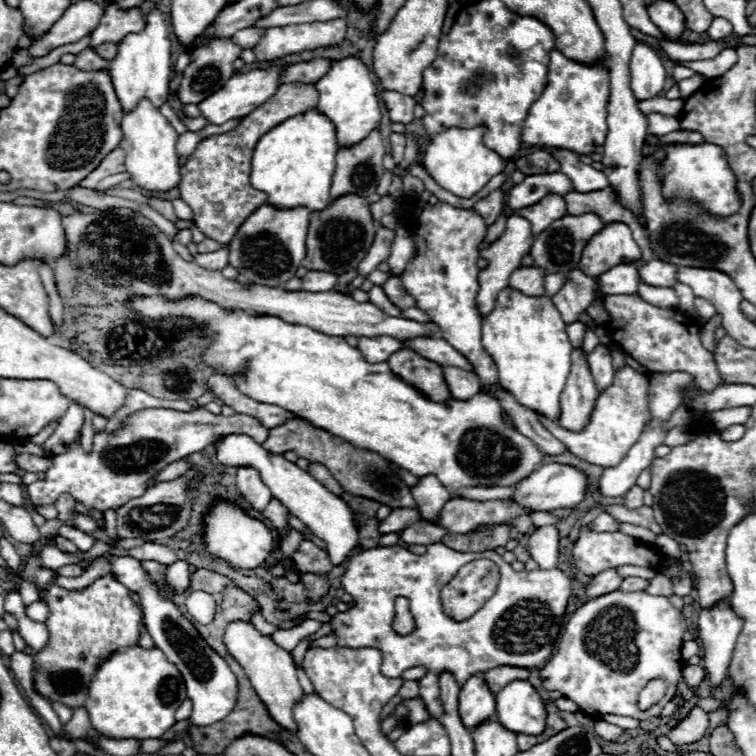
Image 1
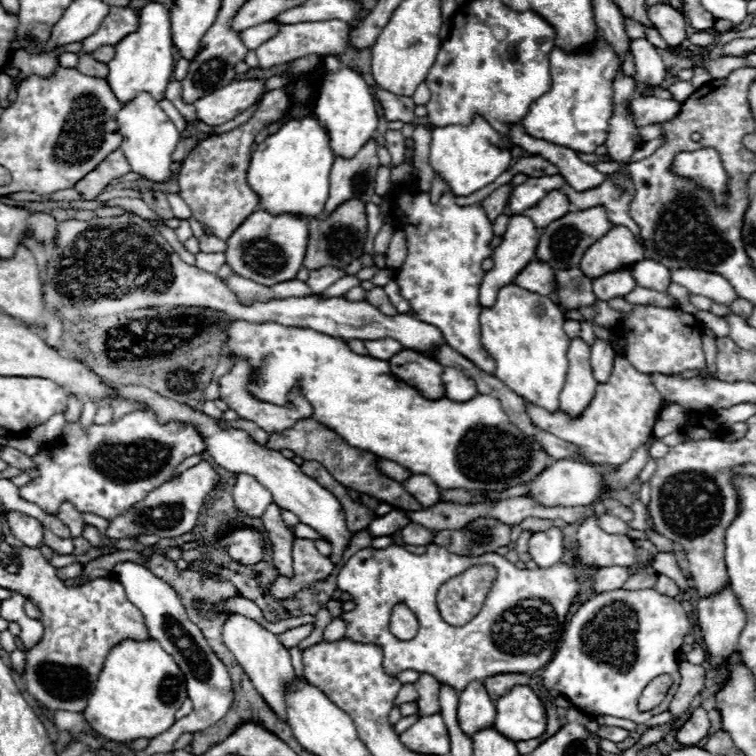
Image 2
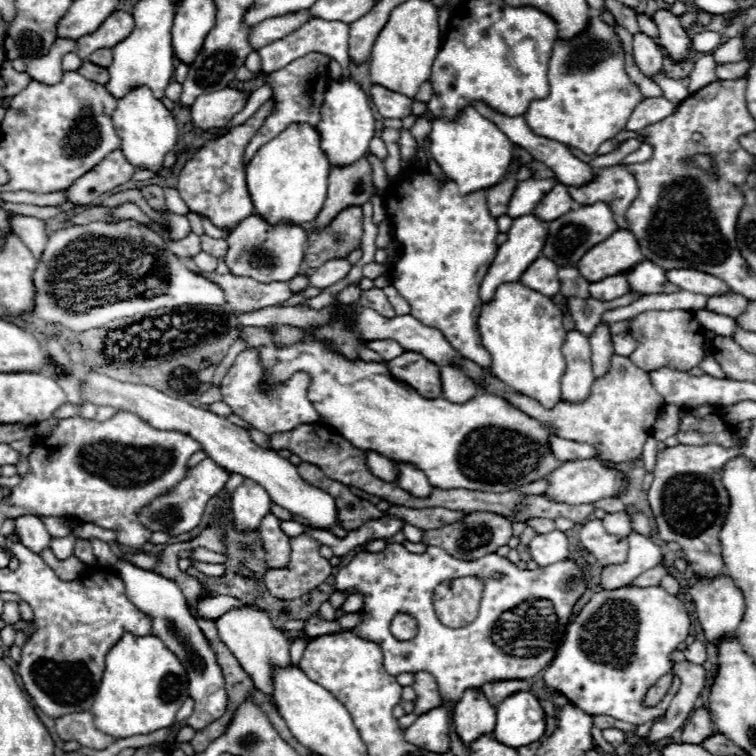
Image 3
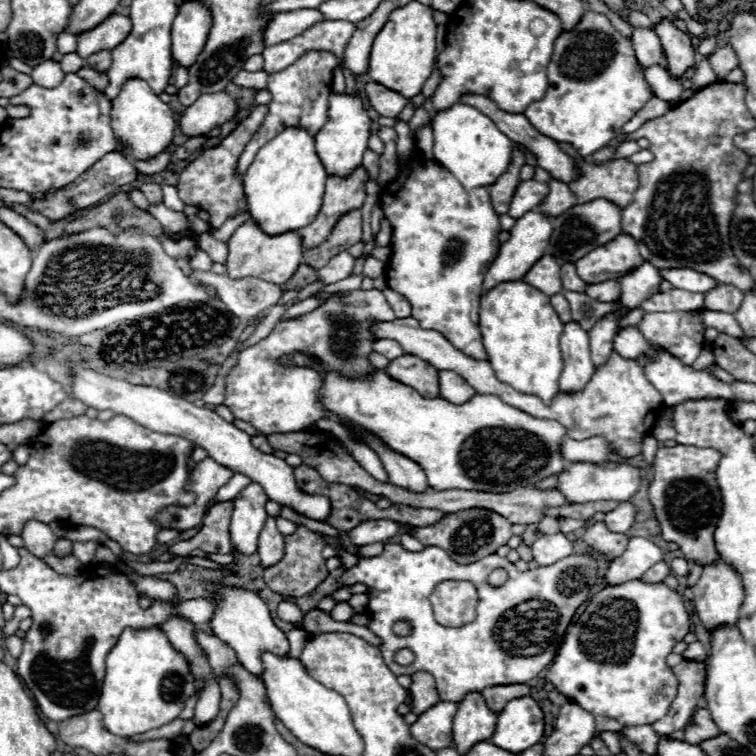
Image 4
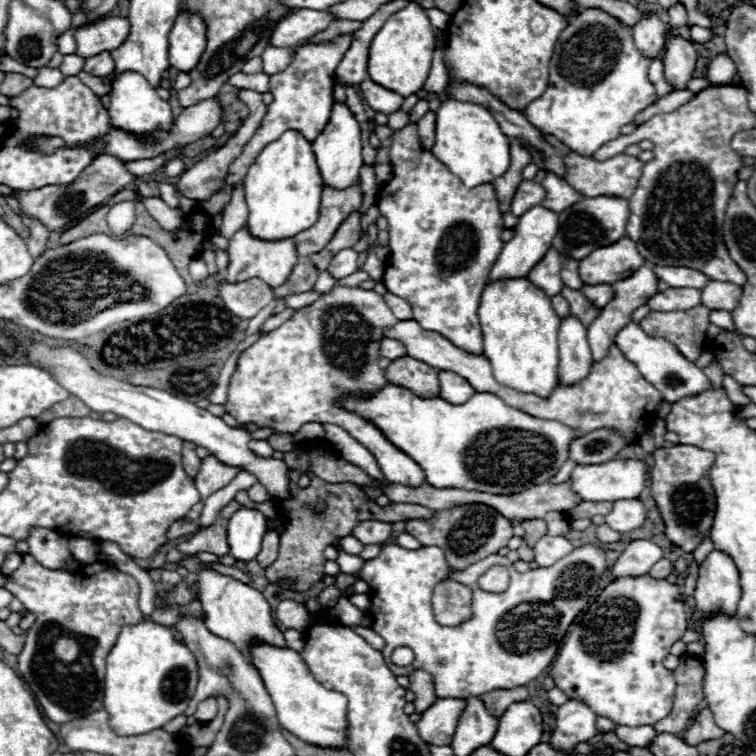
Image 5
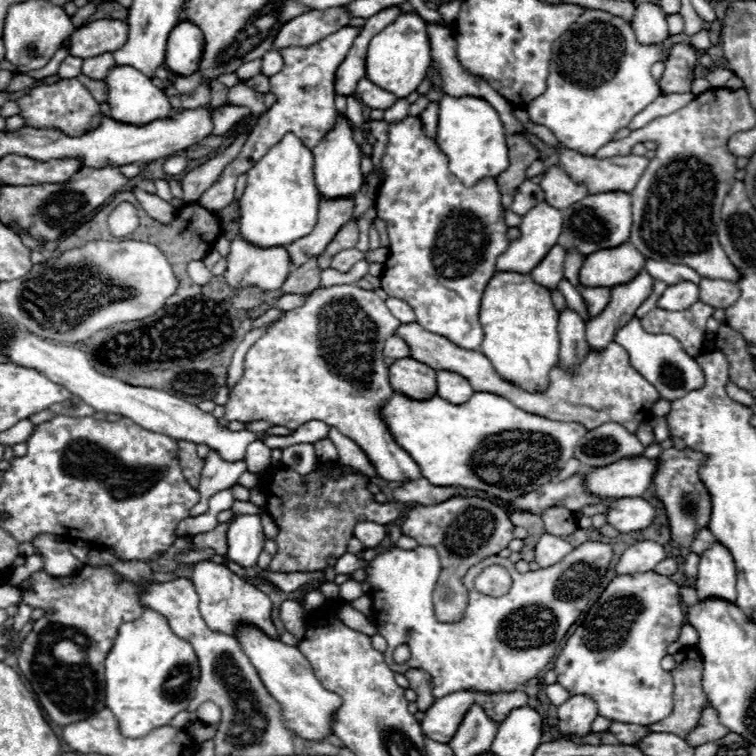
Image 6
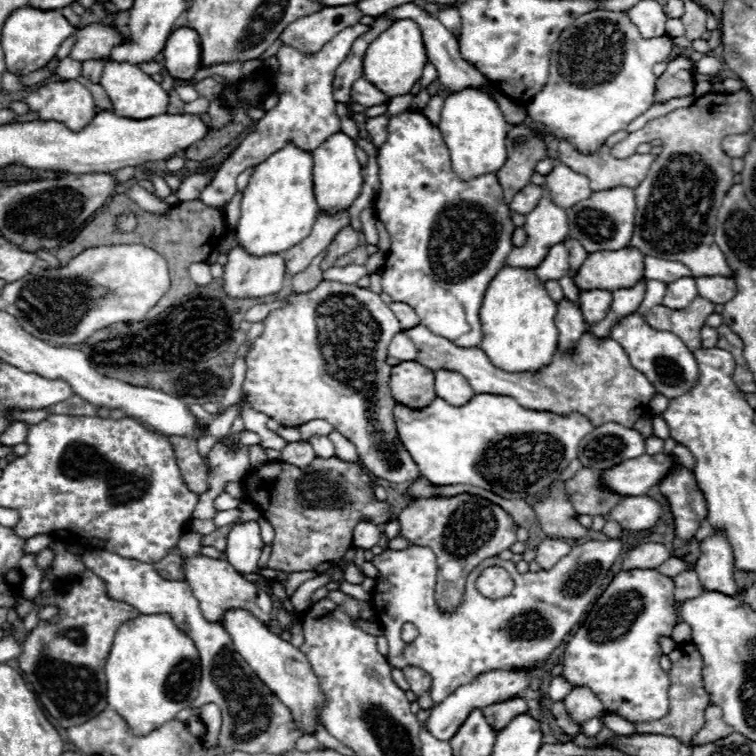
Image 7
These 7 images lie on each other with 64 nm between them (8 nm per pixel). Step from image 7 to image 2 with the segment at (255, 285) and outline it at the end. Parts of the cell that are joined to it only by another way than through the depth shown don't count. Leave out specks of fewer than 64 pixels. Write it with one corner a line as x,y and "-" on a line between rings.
256,210
234,230
226,244
226,264
234,274
264,286
274,286
292,280
302,266
308,244
308,218
294,214
274,216
266,210

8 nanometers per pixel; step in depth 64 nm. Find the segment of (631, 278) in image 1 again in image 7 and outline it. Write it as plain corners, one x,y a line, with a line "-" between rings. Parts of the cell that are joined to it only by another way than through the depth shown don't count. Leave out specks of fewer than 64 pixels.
582,290
580,292
580,310
586,324
602,320
612,304
612,294
608,290

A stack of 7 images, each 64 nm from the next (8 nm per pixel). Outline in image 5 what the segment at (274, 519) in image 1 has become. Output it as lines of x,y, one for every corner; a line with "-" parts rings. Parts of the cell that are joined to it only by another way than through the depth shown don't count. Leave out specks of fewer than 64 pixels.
268,528
264,532
262,538
262,548
258,552
258,562
262,568
270,566
276,558
278,558
278,550
280,550
280,532
276,532
274,528

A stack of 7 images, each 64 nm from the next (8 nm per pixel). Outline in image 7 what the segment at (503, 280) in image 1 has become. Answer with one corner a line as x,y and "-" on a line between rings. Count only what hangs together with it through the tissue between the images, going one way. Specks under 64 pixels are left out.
544,194
538,206
526,214
524,222
526,244
518,248
518,252
510,252
506,258
506,266
514,268
536,268
548,254
554,244
560,244
568,230
566,210
556,206
548,194

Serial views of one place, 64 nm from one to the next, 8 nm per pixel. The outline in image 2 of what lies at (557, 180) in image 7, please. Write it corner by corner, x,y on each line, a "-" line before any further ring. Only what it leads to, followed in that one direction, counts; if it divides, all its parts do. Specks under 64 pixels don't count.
556,190
556,192
546,194
546,198
540,204
536,204
534,208
530,208
530,212
524,212
524,216
534,220
536,228
546,228
550,222
562,218
570,210
572,210
572,206
570,206
566,194
562,190

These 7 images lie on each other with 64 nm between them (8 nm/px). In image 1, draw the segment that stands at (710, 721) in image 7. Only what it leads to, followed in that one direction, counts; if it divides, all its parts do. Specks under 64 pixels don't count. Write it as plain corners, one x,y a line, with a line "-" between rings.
696,706
690,710
690,714
682,722
678,722
668,732
668,738
674,744
692,744
704,736
706,728
708,728
708,714

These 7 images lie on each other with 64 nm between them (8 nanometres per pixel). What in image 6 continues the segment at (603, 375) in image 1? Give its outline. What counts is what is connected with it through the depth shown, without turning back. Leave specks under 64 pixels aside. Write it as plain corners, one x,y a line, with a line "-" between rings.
644,268
634,280
614,286
610,304
604,308
602,316
596,316
586,324
586,340
590,348
598,352
606,348
606,344
614,340
614,332
622,328
622,324
628,324
638,306
652,294
652,288
654,278

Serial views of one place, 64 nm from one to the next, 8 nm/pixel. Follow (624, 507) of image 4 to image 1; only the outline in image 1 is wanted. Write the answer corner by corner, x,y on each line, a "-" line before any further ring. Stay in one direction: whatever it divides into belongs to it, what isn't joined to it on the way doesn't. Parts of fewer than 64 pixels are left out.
600,512
600,514
592,520
590,528
592,528
594,532
614,532
614,530
618,530
618,528
616,528
616,520
614,520
610,514
606,514
606,512

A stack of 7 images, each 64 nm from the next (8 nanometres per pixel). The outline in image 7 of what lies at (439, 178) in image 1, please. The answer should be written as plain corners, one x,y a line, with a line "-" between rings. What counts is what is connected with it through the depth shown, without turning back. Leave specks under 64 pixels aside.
466,88
456,94
448,94
440,112
442,140
450,152
452,168
462,176
462,180
472,180
482,174
498,172
506,164
506,132
508,122
502,116
498,104
482,90

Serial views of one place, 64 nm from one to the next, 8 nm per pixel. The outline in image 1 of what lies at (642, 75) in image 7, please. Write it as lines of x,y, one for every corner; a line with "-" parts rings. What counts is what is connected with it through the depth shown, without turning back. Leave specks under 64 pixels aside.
552,50
550,52
550,66
548,66
548,84
542,92
542,96
530,106
530,112
526,116
524,128
522,128
522,144
534,148
570,148
578,154
588,154
596,146
602,146
608,134
606,124
606,112
608,112
608,96
610,96
610,80
608,80
608,68
606,66
586,66
578,64
574,60
564,58
562,52

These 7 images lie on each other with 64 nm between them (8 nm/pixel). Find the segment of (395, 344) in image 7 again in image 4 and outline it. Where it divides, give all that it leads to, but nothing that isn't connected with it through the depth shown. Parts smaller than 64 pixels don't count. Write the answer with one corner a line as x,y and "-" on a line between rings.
376,340
374,342
374,352
386,356
388,360
394,360
394,356
402,356
404,350
396,340

